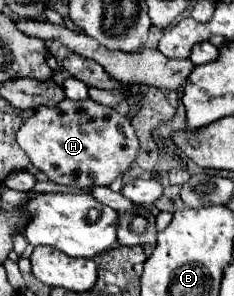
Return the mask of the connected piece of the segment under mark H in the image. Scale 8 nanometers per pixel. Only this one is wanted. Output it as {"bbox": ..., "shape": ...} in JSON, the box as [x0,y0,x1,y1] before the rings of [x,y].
{"bbox":[17,98,139,188],"shape":[[[91,98],[87,100],[61,100],[57,106],[41,106],[35,108],[33,116],[23,122],[17,132],[17,144],[29,156],[29,160],[47,174],[51,182],[77,186],[77,188],[91,188],[91,186],[109,186],[115,178],[119,178],[139,156],[139,138],[131,120],[109,106],[97,104]]]}

